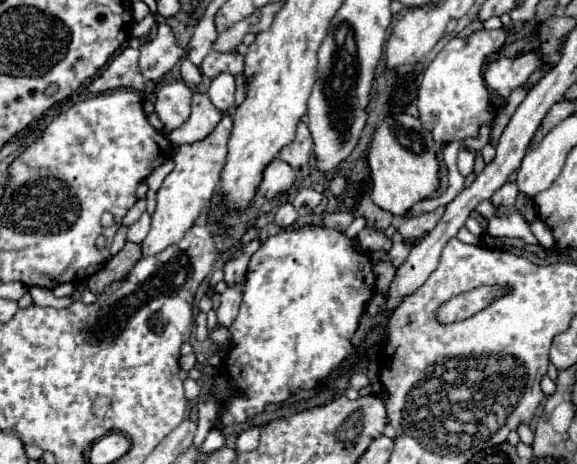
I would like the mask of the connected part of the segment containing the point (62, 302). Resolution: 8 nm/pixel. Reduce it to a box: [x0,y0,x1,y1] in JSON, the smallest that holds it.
[29,287,71,307]

